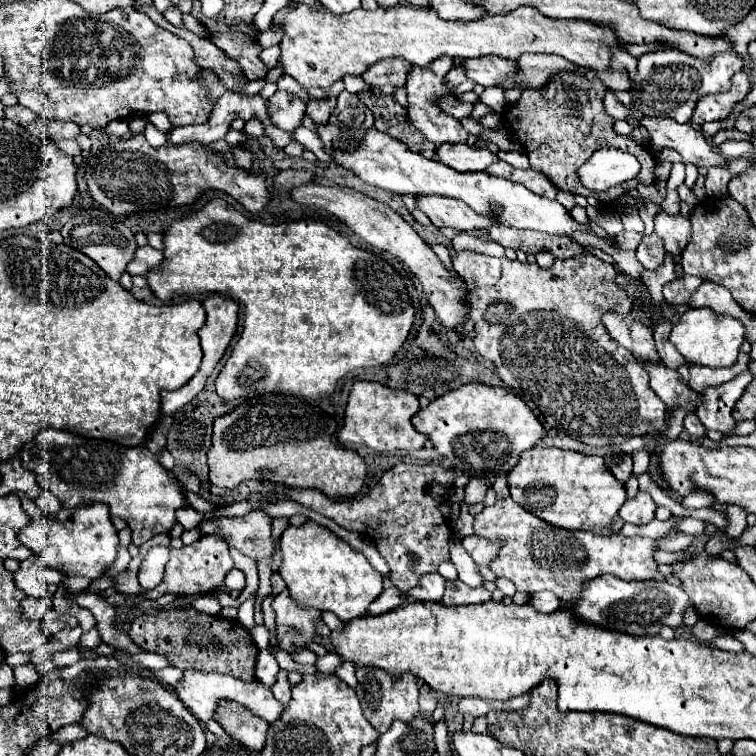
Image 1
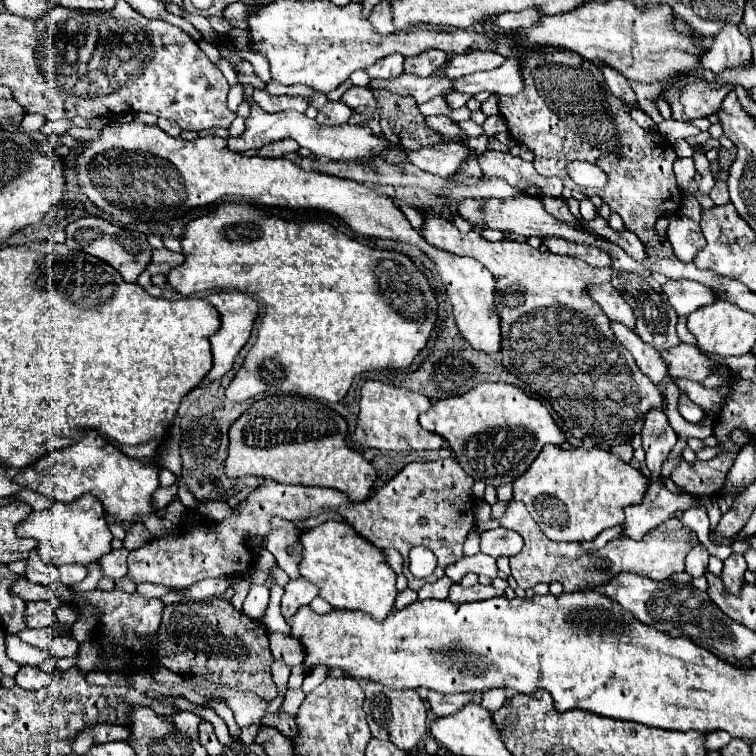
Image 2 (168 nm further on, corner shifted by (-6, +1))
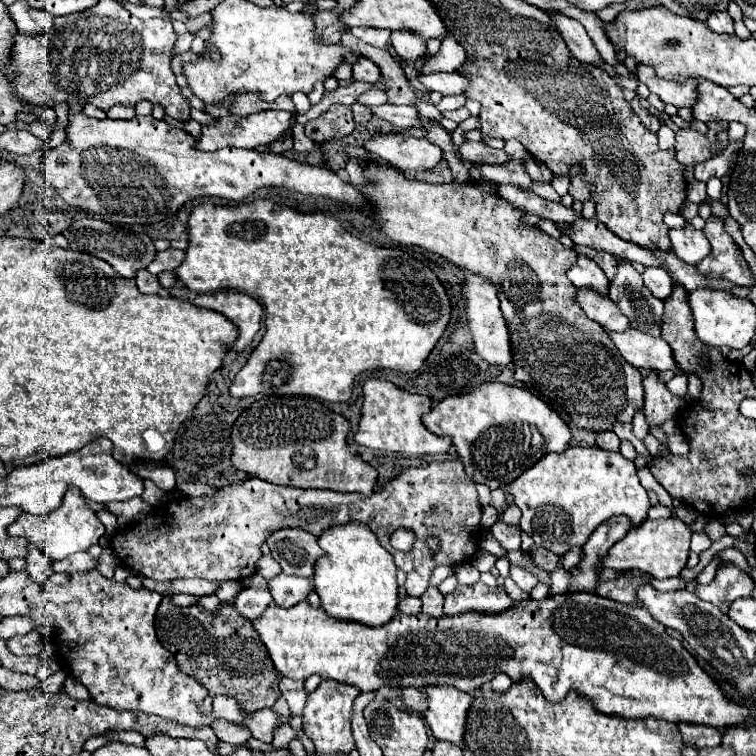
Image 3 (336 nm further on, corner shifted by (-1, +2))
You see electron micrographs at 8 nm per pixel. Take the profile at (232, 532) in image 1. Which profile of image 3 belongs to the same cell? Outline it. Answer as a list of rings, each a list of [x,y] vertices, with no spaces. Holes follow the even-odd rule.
[[[279,529],[267,539],[267,545],[273,559],[287,575],[307,579],[313,577],[315,559],[321,555],[321,547],[317,545],[315,535],[303,529]]]

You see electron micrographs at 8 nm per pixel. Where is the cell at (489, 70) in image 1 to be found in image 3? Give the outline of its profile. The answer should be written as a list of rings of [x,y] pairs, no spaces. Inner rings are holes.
[[[447,35],[441,43],[441,49],[427,59],[427,63],[423,65],[423,73],[431,75],[431,73],[441,73],[441,71],[457,71],[465,65],[467,55],[465,49],[459,45],[459,41],[453,35]]]

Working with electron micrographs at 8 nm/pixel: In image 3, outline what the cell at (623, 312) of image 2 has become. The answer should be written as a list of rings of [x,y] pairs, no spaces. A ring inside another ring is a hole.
[[[579,257],[573,269],[569,269],[567,277],[579,289],[591,289],[597,291],[601,297],[609,297],[609,279],[605,277],[603,269],[587,257]]]

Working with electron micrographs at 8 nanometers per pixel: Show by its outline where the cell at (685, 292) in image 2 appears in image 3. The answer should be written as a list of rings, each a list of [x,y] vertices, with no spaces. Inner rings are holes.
[[[645,269],[643,281],[649,287],[649,291],[661,301],[669,299],[673,293],[673,287],[675,287],[673,279],[669,277],[669,273],[665,273],[665,269]]]

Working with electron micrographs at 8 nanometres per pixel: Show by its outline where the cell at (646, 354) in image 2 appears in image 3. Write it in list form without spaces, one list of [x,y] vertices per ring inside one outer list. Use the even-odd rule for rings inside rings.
[[[579,289],[577,301],[585,309],[587,317],[597,321],[607,331],[621,333],[621,331],[629,329],[629,319],[619,313],[617,305],[613,305],[613,301],[609,297],[597,297],[597,293],[593,293],[593,291]]]

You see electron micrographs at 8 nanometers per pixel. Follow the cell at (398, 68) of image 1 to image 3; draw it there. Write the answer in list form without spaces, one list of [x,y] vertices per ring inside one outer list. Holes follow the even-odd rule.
[[[361,57],[361,61],[357,61],[357,65],[353,65],[353,77],[355,77],[355,81],[379,83],[383,75],[381,75],[381,69],[377,65],[373,65],[371,59]]]

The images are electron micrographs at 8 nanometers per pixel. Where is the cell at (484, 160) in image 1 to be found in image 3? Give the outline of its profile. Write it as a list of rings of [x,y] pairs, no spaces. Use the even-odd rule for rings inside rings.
[[[381,133],[365,141],[363,145],[383,163],[395,169],[435,169],[441,159],[443,151],[427,139],[417,137],[403,137],[399,133]]]

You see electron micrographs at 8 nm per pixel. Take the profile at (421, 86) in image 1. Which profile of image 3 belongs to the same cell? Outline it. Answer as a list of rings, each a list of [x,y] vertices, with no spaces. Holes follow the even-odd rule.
[[[391,33],[391,45],[395,49],[395,53],[403,59],[403,61],[415,61],[419,59],[427,45],[425,41],[421,41],[417,35],[413,33]]]

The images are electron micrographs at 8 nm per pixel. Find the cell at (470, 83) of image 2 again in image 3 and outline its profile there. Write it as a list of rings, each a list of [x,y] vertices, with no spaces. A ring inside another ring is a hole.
[[[461,73],[419,75],[419,81],[427,91],[439,91],[443,95],[461,95],[471,85],[471,81]]]

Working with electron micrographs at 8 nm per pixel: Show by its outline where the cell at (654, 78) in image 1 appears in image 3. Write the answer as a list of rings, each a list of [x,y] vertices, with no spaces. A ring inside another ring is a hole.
[[[713,13],[713,17],[707,19],[707,25],[715,31],[715,33],[735,33],[735,23],[729,17],[729,13]]]

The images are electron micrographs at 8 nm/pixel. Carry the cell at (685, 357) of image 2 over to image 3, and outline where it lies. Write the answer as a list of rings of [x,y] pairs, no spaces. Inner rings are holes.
[[[627,329],[623,333],[609,333],[619,353],[637,369],[647,371],[673,371],[683,373],[673,357],[673,349],[663,337],[649,337],[637,329]]]

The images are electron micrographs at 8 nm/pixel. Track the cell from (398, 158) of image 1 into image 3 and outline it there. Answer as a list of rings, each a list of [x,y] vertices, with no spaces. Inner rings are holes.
[[[259,111],[259,113],[247,115],[247,117],[235,117],[235,115],[221,117],[219,123],[213,125],[213,127],[203,125],[203,133],[197,141],[197,149],[201,149],[201,151],[217,151],[217,149],[223,149],[223,147],[257,149],[257,147],[269,145],[269,143],[273,143],[281,137],[287,137],[287,135],[293,137],[295,123],[291,121],[291,117],[293,115],[289,111]]]

